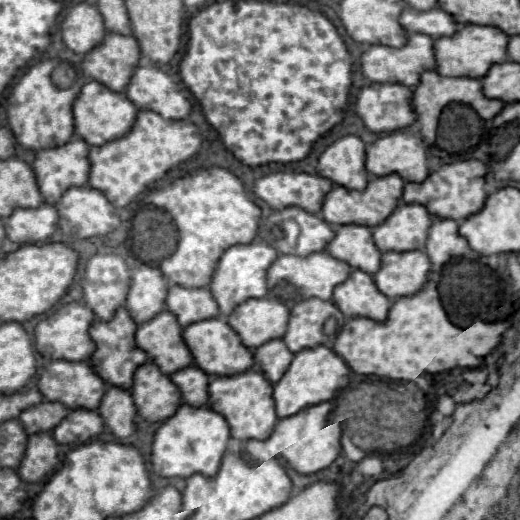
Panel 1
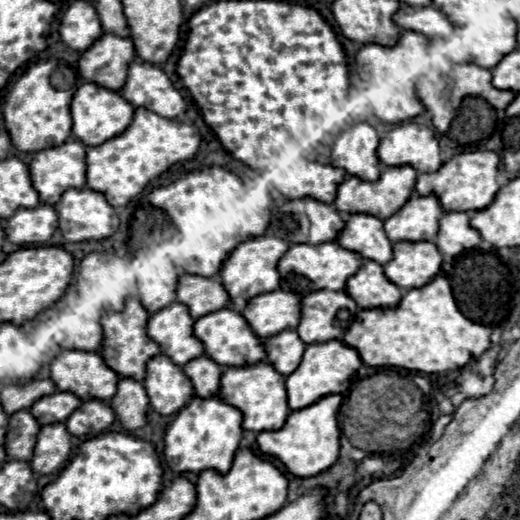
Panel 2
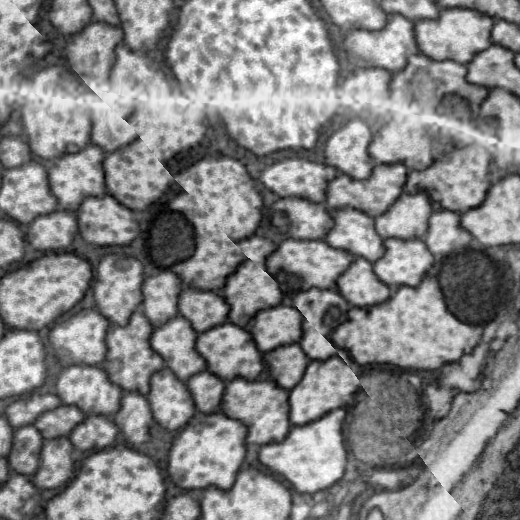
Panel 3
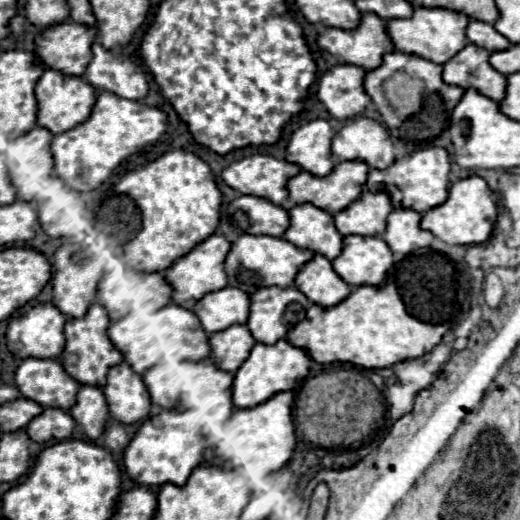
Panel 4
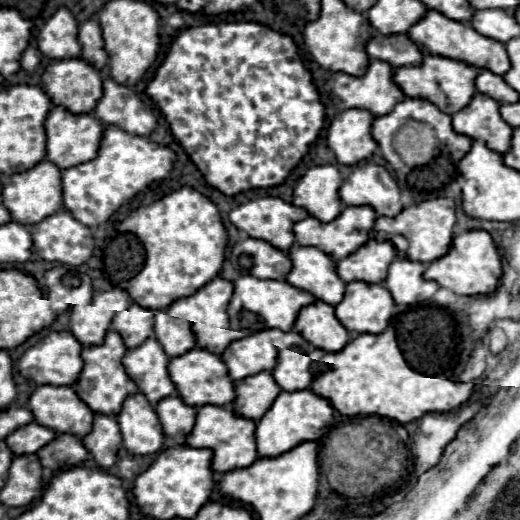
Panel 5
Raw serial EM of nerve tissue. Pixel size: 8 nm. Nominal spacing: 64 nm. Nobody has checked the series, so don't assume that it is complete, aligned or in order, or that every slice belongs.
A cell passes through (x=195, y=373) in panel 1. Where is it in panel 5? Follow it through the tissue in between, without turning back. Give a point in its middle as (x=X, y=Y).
(x=176, y=418)

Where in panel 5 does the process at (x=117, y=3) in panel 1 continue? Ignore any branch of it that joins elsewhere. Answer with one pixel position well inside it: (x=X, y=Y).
(x=93, y=44)

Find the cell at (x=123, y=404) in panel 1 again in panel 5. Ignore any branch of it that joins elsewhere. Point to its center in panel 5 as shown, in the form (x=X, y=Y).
(x=103, y=443)

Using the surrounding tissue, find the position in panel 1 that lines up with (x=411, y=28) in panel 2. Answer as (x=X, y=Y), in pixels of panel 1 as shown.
(x=410, y=28)

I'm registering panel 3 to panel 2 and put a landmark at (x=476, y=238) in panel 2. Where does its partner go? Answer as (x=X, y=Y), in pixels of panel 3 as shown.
(x=470, y=236)

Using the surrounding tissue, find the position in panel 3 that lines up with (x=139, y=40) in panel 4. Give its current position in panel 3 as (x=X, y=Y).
(x=160, y=42)

